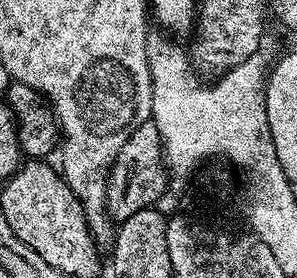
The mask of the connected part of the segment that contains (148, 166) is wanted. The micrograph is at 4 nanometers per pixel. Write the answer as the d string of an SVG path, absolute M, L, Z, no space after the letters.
M150 119L126 139L126 147L122 147L108 170L108 214L116 223L130 219L140 209L153 208L167 189L170 189L170 174L164 159L164 143L156 122Z

